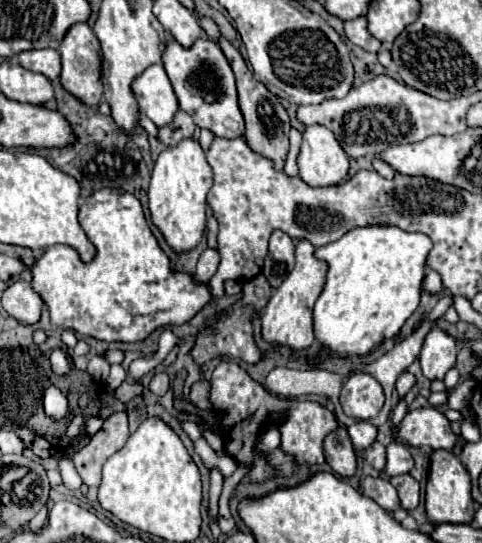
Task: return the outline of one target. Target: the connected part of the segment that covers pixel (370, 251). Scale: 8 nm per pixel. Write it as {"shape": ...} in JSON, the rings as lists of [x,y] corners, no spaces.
{"shape":[[[367,226],[317,248],[315,256],[329,266],[323,292],[313,308],[313,328],[319,344],[329,354],[353,358],[369,356],[385,340],[395,338],[419,306],[425,258],[431,246],[429,236],[421,232]]]}

